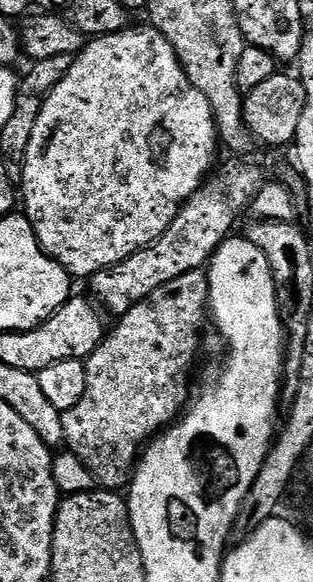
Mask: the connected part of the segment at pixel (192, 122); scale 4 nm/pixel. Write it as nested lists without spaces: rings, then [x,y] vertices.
[[[129,26],[118,34],[97,36],[89,39],[84,49],[76,53],[66,78],[62,78],[62,82],[58,82],[58,86],[54,86],[51,94],[44,99],[44,105],[38,114],[38,126],[34,126],[34,134],[30,134],[30,146],[26,150],[22,165],[23,211],[32,221],[36,237],[48,254],[68,271],[69,276],[91,278],[97,272],[120,264],[123,260],[129,260],[135,252],[159,240],[161,234],[174,222],[174,218],[186,201],[201,191],[209,179],[208,171],[216,164],[216,144],[218,148],[216,116],[212,112],[210,102],[206,100],[206,94],[202,94],[202,90],[195,88],[188,80],[174,46],[159,30],[151,26],[145,28]]]

